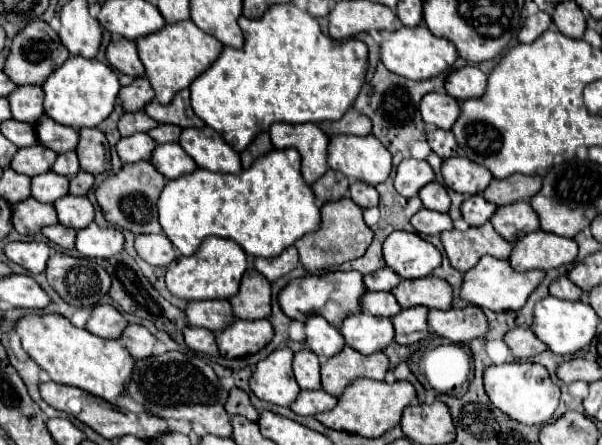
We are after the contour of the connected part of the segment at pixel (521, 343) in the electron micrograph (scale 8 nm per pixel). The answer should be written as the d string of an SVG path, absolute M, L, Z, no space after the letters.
M522 327L510 329L506 333L504 341L508 343L508 347L512 349L512 355L516 359L528 359L528 357L534 357L548 349L548 347L544 347L544 343L540 343L540 339L536 339L536 335L532 335L530 329L522 329Z

